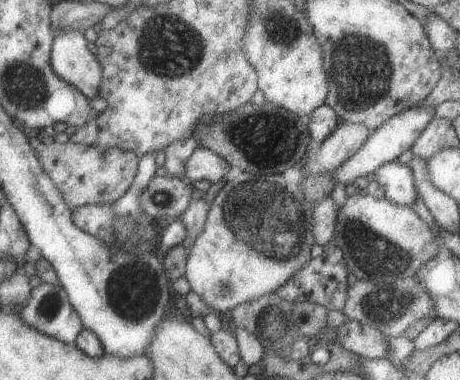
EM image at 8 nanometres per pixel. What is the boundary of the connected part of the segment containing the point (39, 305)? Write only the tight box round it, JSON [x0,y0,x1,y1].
[18,282,85,344]

